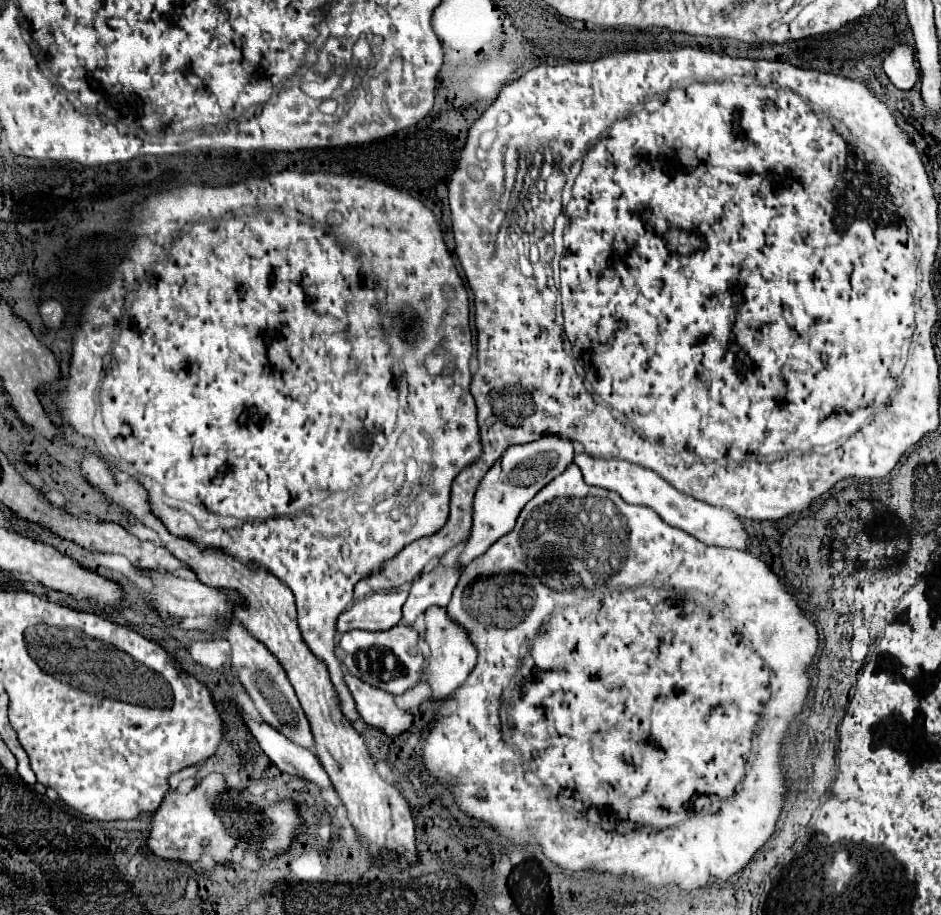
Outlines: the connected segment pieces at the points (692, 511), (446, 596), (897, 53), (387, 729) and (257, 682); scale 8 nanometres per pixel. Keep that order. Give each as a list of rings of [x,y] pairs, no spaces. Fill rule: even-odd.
[[[576,454],[574,462],[580,466],[586,484],[600,486],[600,488],[606,488],[610,492],[616,492],[628,504],[650,506],[652,510],[656,510],[656,514],[666,524],[696,536],[704,544],[738,548],[738,550],[744,550],[748,546],[748,536],[746,536],[746,530],[744,530],[744,526],[742,526],[738,516],[734,516],[730,510],[724,510],[724,508],[718,508],[718,506],[710,506],[710,504],[706,504],[702,500],[694,500],[692,496],[682,494],[672,484],[668,484],[662,476],[654,474],[652,470],[648,470],[644,466],[632,464],[632,462],[626,462],[626,460],[594,458],[594,456],[588,456],[588,454]]]
[[[438,562],[430,570],[422,572],[420,580],[414,580],[410,596],[402,608],[404,620],[408,624],[412,624],[416,620],[416,616],[422,614],[424,610],[428,610],[430,606],[434,606],[434,604],[446,606],[458,584],[458,576],[462,576],[462,570],[464,570],[464,566],[460,566],[460,564],[444,566]]]
[[[896,44],[884,58],[882,66],[890,82],[900,90],[910,90],[918,80],[914,48],[908,44]]]
[[[346,674],[344,680],[356,700],[360,716],[370,726],[382,730],[390,738],[406,732],[412,726],[414,716],[396,706],[394,694],[382,692],[380,688],[370,688],[366,682],[362,682],[350,674]]]
[[[232,622],[228,626],[228,630],[222,632],[220,636],[230,640],[230,644],[232,644],[232,666],[234,666],[240,682],[244,684],[246,692],[254,700],[256,708],[260,710],[262,718],[272,728],[278,728],[278,732],[282,732],[288,740],[294,740],[294,744],[310,750],[314,746],[314,736],[312,736],[310,724],[306,720],[306,714],[304,714],[304,710],[298,702],[298,696],[294,694],[294,688],[292,688],[284,668],[278,664],[278,660],[270,654],[270,650],[264,644],[260,644],[256,638],[252,638],[248,634],[248,630],[242,628],[238,622]]]

